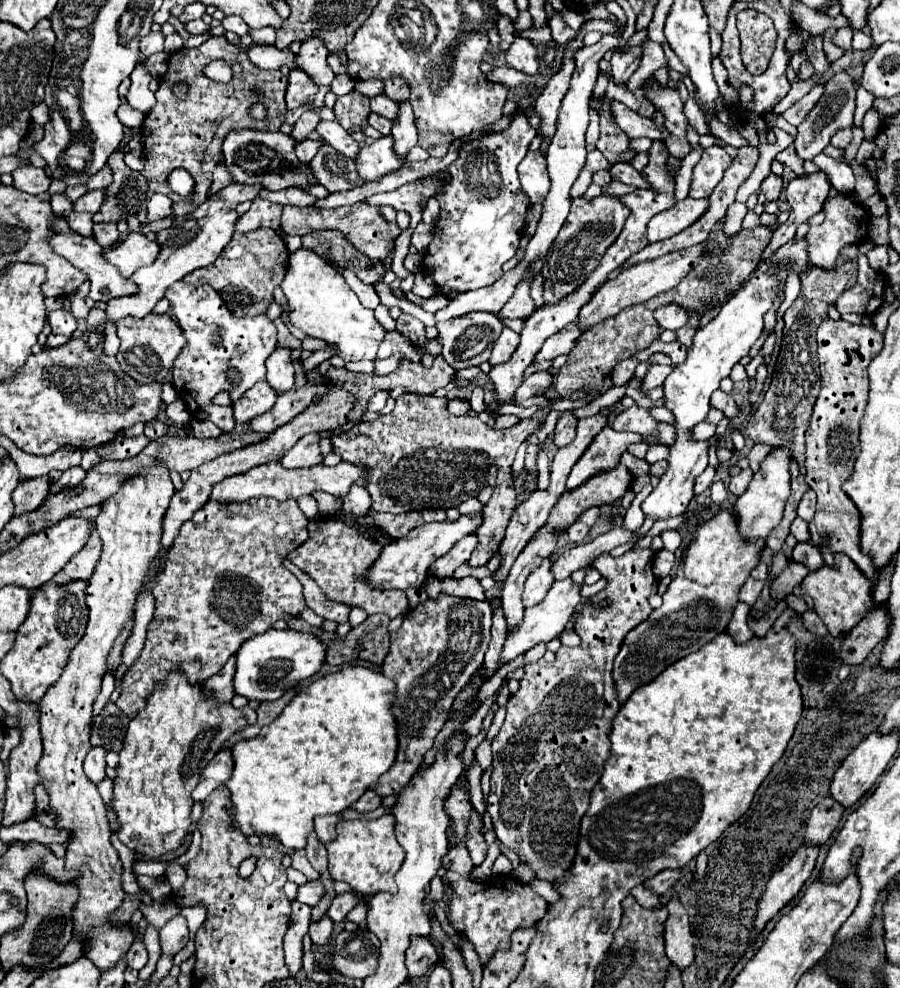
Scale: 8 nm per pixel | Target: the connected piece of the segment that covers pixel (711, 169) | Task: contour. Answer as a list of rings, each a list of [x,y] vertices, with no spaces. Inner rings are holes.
[[[711,146],[703,152],[701,160],[693,168],[691,198],[709,198],[713,188],[719,184],[723,170],[731,164],[731,156],[721,146]]]

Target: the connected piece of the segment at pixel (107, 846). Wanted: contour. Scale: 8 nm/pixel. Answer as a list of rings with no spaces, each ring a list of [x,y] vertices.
[[[139,470],[135,482],[127,482],[119,494],[103,502],[101,514],[95,518],[97,532],[103,540],[99,564],[85,590],[89,606],[89,624],[85,636],[71,650],[69,662],[61,678],[41,698],[41,738],[43,758],[37,764],[41,786],[49,794],[49,812],[55,816],[57,830],[67,830],[65,870],[79,872],[73,884],[79,890],[73,908],[73,934],[81,936],[83,956],[89,958],[101,972],[111,970],[129,952],[135,934],[129,924],[113,924],[111,914],[121,908],[125,892],[121,886],[123,864],[111,844],[111,826],[105,802],[97,786],[87,778],[83,760],[89,754],[93,730],[93,702],[101,692],[101,680],[107,670],[109,652],[135,614],[135,602],[145,574],[161,548],[163,516],[175,488],[167,470]]]

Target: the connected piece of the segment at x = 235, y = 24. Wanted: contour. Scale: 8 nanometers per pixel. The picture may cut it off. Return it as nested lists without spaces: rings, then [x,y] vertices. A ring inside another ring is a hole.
[[[225,16],[221,24],[223,24],[223,28],[225,28],[225,30],[235,32],[237,36],[243,36],[243,34],[247,34],[247,32],[249,32],[249,28],[245,26],[245,22],[243,22],[239,16]]]

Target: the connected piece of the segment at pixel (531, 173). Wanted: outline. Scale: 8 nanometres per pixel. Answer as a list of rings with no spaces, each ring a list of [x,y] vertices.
[[[527,152],[518,166],[518,174],[521,182],[521,188],[527,192],[531,202],[543,202],[547,198],[547,192],[551,188],[545,156],[537,152]]]

